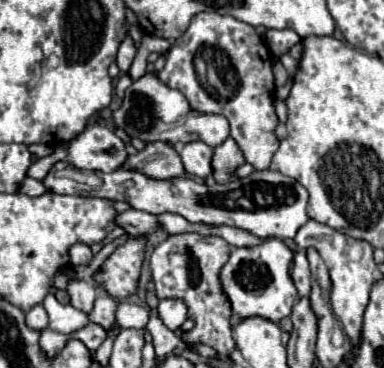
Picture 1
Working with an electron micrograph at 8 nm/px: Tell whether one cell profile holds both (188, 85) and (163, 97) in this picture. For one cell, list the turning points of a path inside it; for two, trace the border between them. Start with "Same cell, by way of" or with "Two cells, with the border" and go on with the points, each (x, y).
Two cells, with the border (157, 72), (164, 84), (167, 84), (170, 88), (180, 90), (196, 110), (224, 116), (229, 122), (230, 137)

